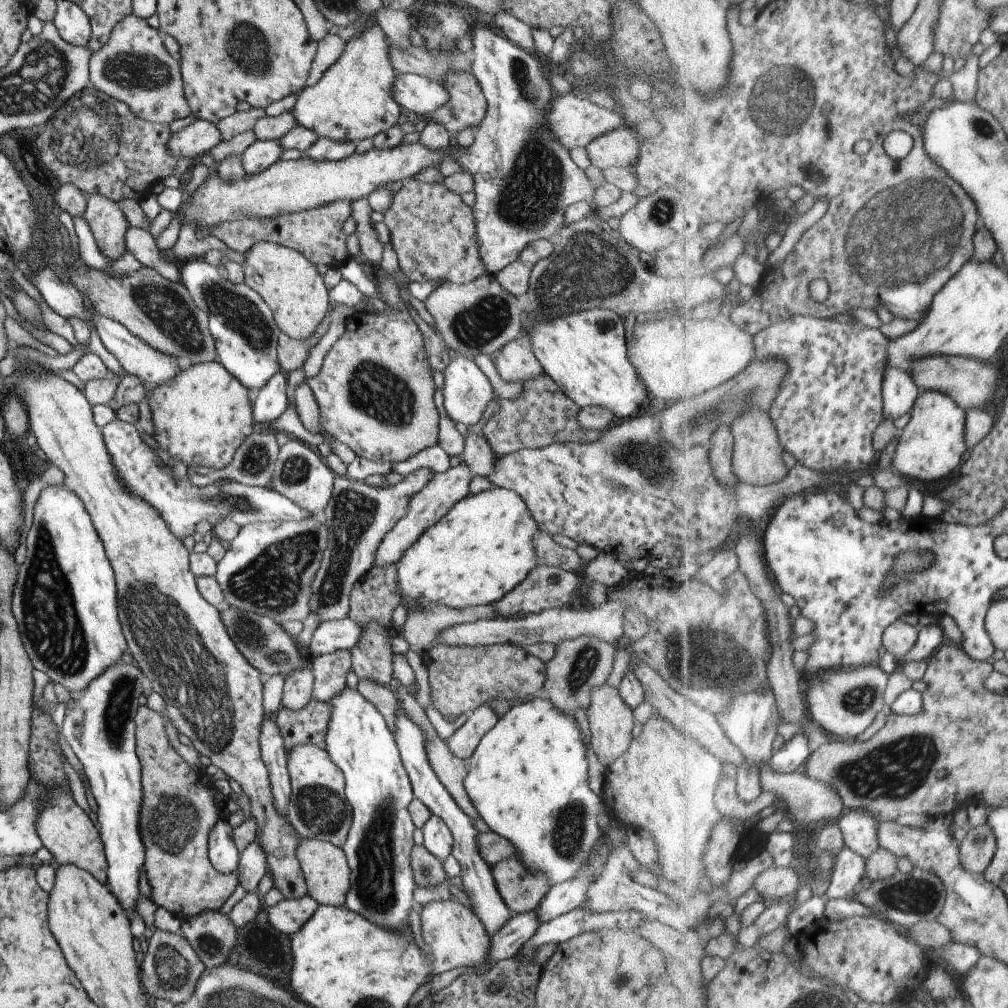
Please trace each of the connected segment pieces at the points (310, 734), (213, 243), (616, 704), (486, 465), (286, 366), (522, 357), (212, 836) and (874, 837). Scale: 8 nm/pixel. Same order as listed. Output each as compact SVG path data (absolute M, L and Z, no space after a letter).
M313 698L299 710L279 708L276 725L282 736L286 752L295 745L311 743L324 750L324 736L329 718L328 702Z
M193 223L181 224L176 242L168 249L160 251L160 255L173 262L185 262L193 256L201 256L210 249L220 251L223 262L234 261L239 264L243 262L244 255L227 248L221 240L209 234L205 238L198 239L195 235Z
M603 683L601 686L593 687L590 690L586 717L593 752L599 764L607 768L627 750L631 742L631 730L633 730L634 721L632 710L625 704L624 700L621 700L617 688Z
M469 429L464 436L462 458L472 475L484 477L489 474L495 456L481 432Z
M280 332L276 344L276 355L280 370L288 374L297 368L302 368L313 344L315 344L315 334L312 334L311 338L295 340Z
M526 322L522 330L512 341L494 354L493 364L497 375L503 382L521 382L522 384L542 372L539 363L530 349Z
M227 818L217 819L208 832L208 859L220 873L236 870L238 855L231 841L231 826Z
M848 810L839 818L846 846L868 859L880 847L878 820L865 810Z

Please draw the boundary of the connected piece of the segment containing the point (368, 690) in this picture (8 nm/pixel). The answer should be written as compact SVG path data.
M365 677L358 678L356 689L381 713L393 734L397 702L391 690Z

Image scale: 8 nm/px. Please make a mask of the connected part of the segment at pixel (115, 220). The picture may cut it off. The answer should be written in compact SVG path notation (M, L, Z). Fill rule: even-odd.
M89 195L81 217L87 223L99 252L109 261L117 260L125 251L124 234L128 227L128 220L117 203L101 195Z

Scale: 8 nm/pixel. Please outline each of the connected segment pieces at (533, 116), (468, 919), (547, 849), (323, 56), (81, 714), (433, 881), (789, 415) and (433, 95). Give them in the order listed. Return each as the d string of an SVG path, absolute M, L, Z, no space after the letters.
M475 20L470 22L470 27L470 50L473 54L470 72L485 97L486 109L484 117L474 129L473 143L462 148L455 160L459 167L467 169L472 176L474 242L477 243L478 254L484 266L483 275L493 277L496 272L517 260L529 243L548 239L557 230L563 230L566 208L579 201L591 204L595 188L546 126L545 106L549 106L554 92L548 80L541 76L538 61L526 50L509 42L490 25L483 25Z
M457 900L431 901L416 909L420 916L421 940L427 944L429 956L431 956L431 974L430 979L413 992L413 996L409 998L408 1007L414 1006L428 993L433 975L451 968L479 969L488 960L490 949L490 936L477 915L459 904Z
M533 698L515 702L499 718L498 721L488 730L481 740L470 750L467 758L467 774L464 778L464 789L473 803L476 811L483 822L489 827L491 832L504 836L516 848L516 859L519 859L530 873L543 873L550 882L550 886L569 880L574 877L578 868L588 857L588 852L603 839L603 832L598 827L598 815L604 812L603 800L589 789L587 783L587 761L585 760L585 745L581 739L581 734L577 729L577 723L571 715L558 711L552 702L547 698Z
M325 35L316 42L316 53L314 54L309 72L305 77L304 87L313 86L321 75L331 66L337 57L343 52L345 41L338 35Z
M119 661L111 665L103 674L96 676L84 688L84 691L65 709L65 716L61 724L61 734L65 737L71 752L81 763L82 770L90 786L95 806L97 806L96 819L99 836L104 848L106 858L106 887L117 899L119 906L124 910L130 931L135 938L136 946L141 943L137 938L144 932L143 920L136 913L136 904L139 895L139 872L144 866L145 847L140 835L140 808L142 805L142 786L140 783L140 764L134 753L134 720L138 707L137 698L143 688L147 686L147 678L140 669L131 664Z
M416 844L410 850L410 867L415 888L418 886L437 886L446 881L442 860L433 856L422 844Z
M795 315L794 317L781 321L781 324L773 324L771 328L766 328L754 335L755 359L759 361L765 361L766 359L785 361L789 367L787 376L784 376L782 380L779 394L772 402L769 413L780 433L780 443L784 445L784 450L791 453L797 462L820 473L842 473L842 475L851 475L852 472L857 472L857 470L861 470L861 468L867 468L867 466L875 460L878 450L874 445L874 434L878 426L885 419L882 387L884 384L884 374L888 370L889 343L890 339L887 338L885 333L881 332L880 329L870 328L857 321L842 322L839 321L838 318L820 319L813 315Z
M397 73L394 74L392 97L404 113L412 112L421 117L429 115L440 107L445 108L450 96L441 83L436 83L427 77L416 75L415 73Z

